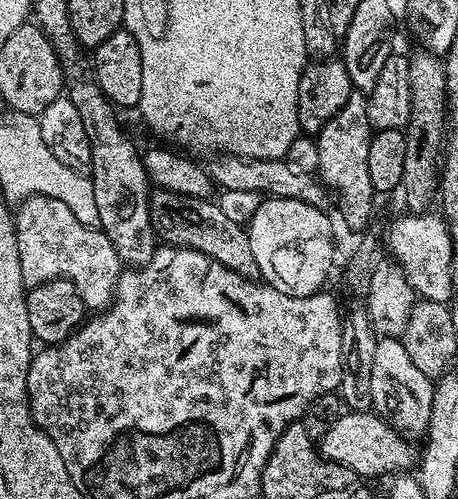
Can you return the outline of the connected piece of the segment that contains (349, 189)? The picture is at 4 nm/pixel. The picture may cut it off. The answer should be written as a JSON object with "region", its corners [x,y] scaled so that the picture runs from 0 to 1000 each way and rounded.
{"region":[[[773,184],[747,216],[738,216],[738,232],[716,240],[688,271],[694,297],[694,357],[718,383],[734,387],[742,403],[742,421],[751,437],[769,453],[795,453],[812,429],[812,397],[817,383],[808,369],[808,281],[817,263],[803,230],[803,190]]]}

